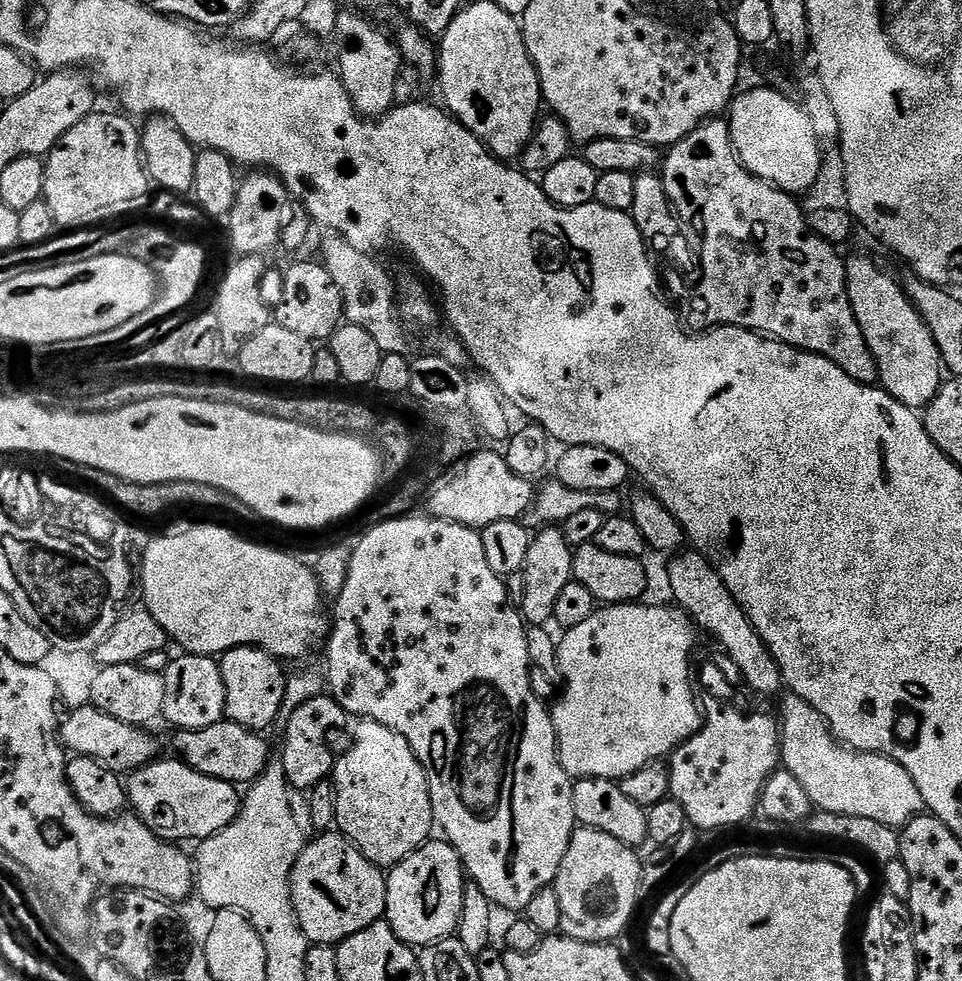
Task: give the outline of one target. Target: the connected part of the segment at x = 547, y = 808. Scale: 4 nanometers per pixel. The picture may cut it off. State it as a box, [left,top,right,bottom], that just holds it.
[326,514,578,913]

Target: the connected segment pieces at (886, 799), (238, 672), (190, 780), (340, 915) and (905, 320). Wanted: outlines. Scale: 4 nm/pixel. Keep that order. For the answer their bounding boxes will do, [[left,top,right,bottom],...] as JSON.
[[778,694,925,830],[218,646,288,734],[126,758,242,842],[292,834,386,946],[848,257,942,410]]

